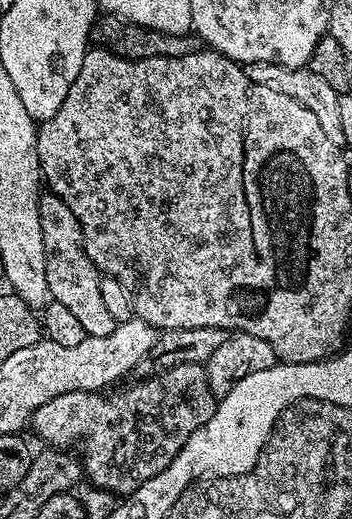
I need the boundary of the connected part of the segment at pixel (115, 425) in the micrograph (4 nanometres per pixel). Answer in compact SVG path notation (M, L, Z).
M198 363L193 365L177 365L162 371L160 375L140 378L139 383L127 387L124 391L115 391L112 395L103 393L98 396L99 404L95 407L96 392L74 391L61 393L61 397L53 397L53 401L45 401L36 409L33 416L35 431L44 439L44 444L59 449L66 439L79 443L83 450L82 462L85 471L95 478L99 487L107 491L116 491L119 497L135 491L149 477L153 477L167 467L169 461L183 448L185 441L215 411L217 396L209 389L207 375Z

